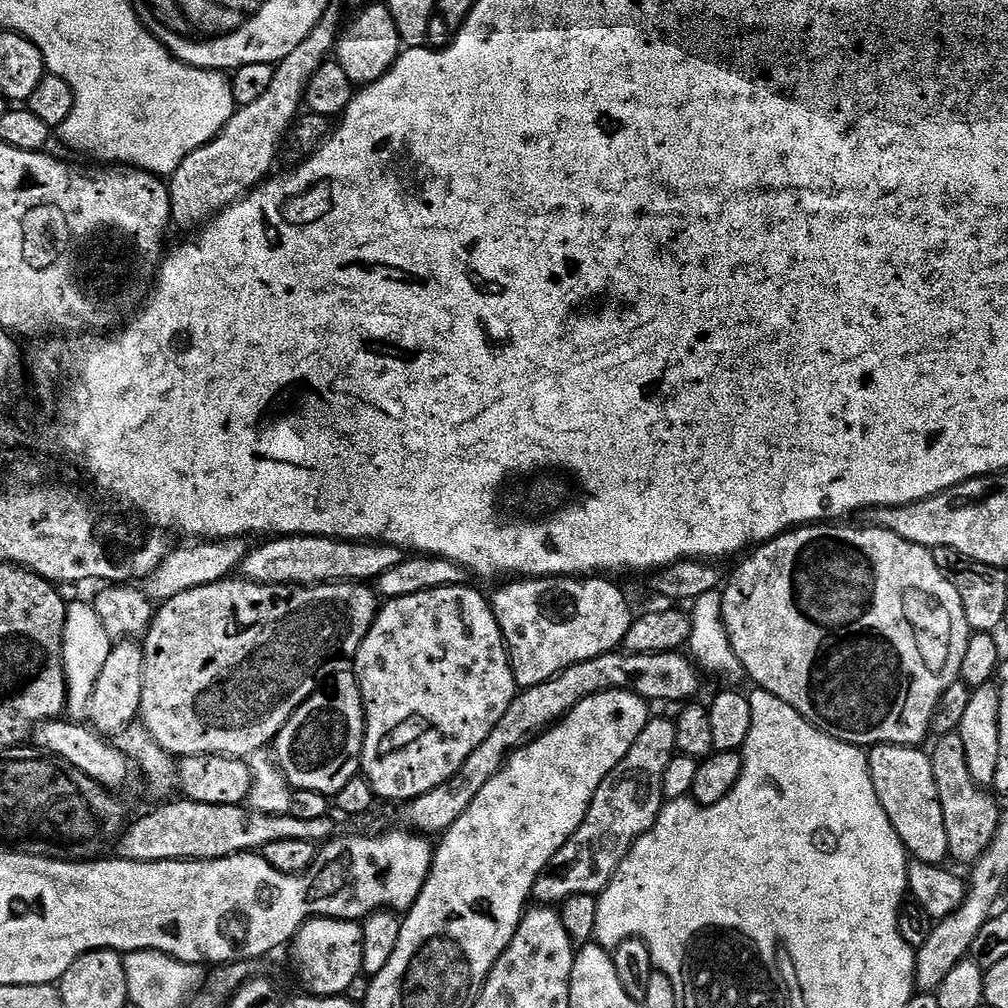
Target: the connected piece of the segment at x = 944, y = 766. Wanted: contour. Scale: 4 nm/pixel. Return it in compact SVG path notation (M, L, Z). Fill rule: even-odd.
M958 734L944 736L933 748L930 748L934 782L938 786L938 798L942 802L942 818L946 826L948 854L954 861L971 866L990 846L998 830L1001 809L987 796L985 789L974 782L966 766L962 738ZM959 832L984 832L981 836L956 836Z

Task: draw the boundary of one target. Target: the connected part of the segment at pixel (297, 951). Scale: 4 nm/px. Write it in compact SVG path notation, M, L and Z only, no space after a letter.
M313 917L308 920L293 936L288 946L290 950L290 966L301 988L309 995L326 997L345 995L347 989L361 975L364 963L362 926L357 921L334 920L324 917Z

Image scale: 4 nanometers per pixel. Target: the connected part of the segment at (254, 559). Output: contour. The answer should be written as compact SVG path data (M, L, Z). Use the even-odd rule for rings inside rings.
M281 536L269 539L269 544L261 548L253 547L251 552L238 567L238 572L245 580L254 584L274 584L277 586L315 586L318 584L335 584L337 582L374 582L386 570L394 570L406 559L405 553L392 544L379 542L349 542L333 540L326 536Z

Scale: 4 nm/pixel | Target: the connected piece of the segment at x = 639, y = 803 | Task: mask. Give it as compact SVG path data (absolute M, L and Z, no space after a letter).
M651 717L627 752L626 758L602 780L602 785L595 791L583 821L588 824L586 820L592 820L592 812L600 808L600 812L604 812L604 840L608 840L610 848L629 851L633 842L652 828L662 807L661 779L676 752L673 729L671 721Z

